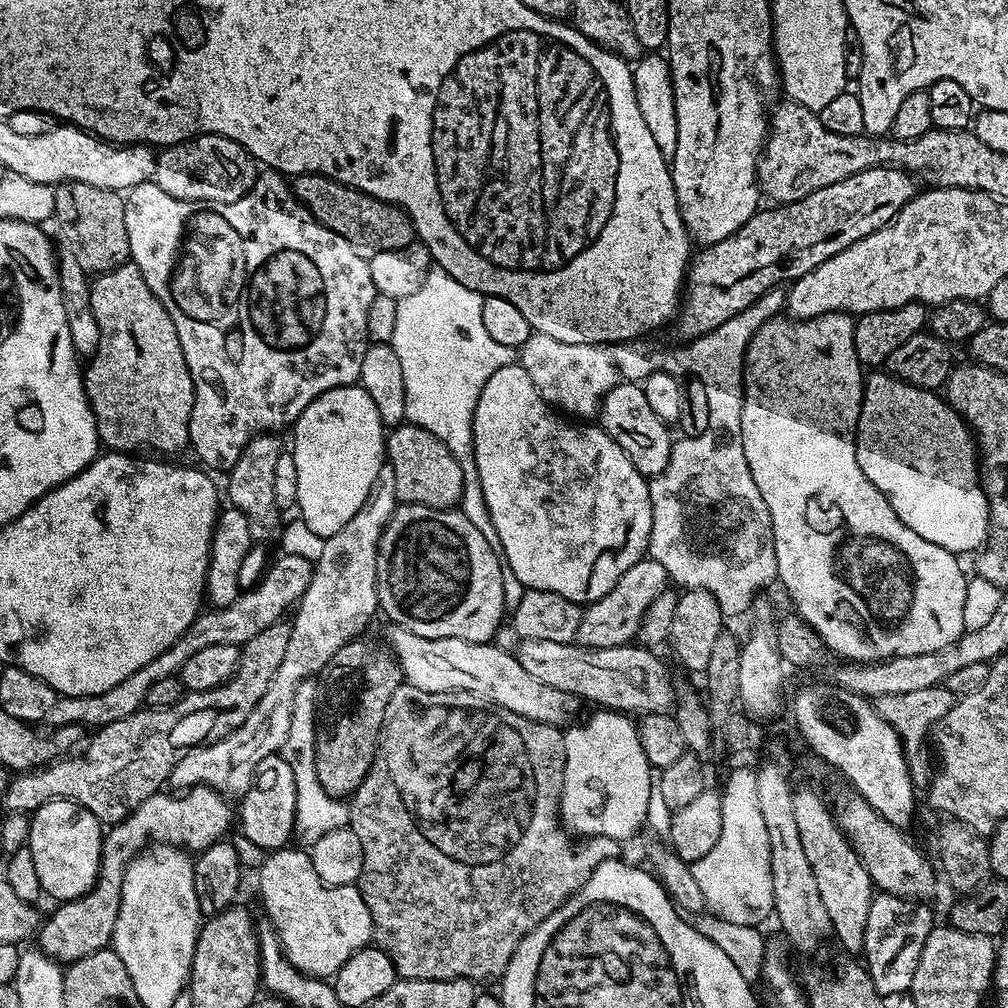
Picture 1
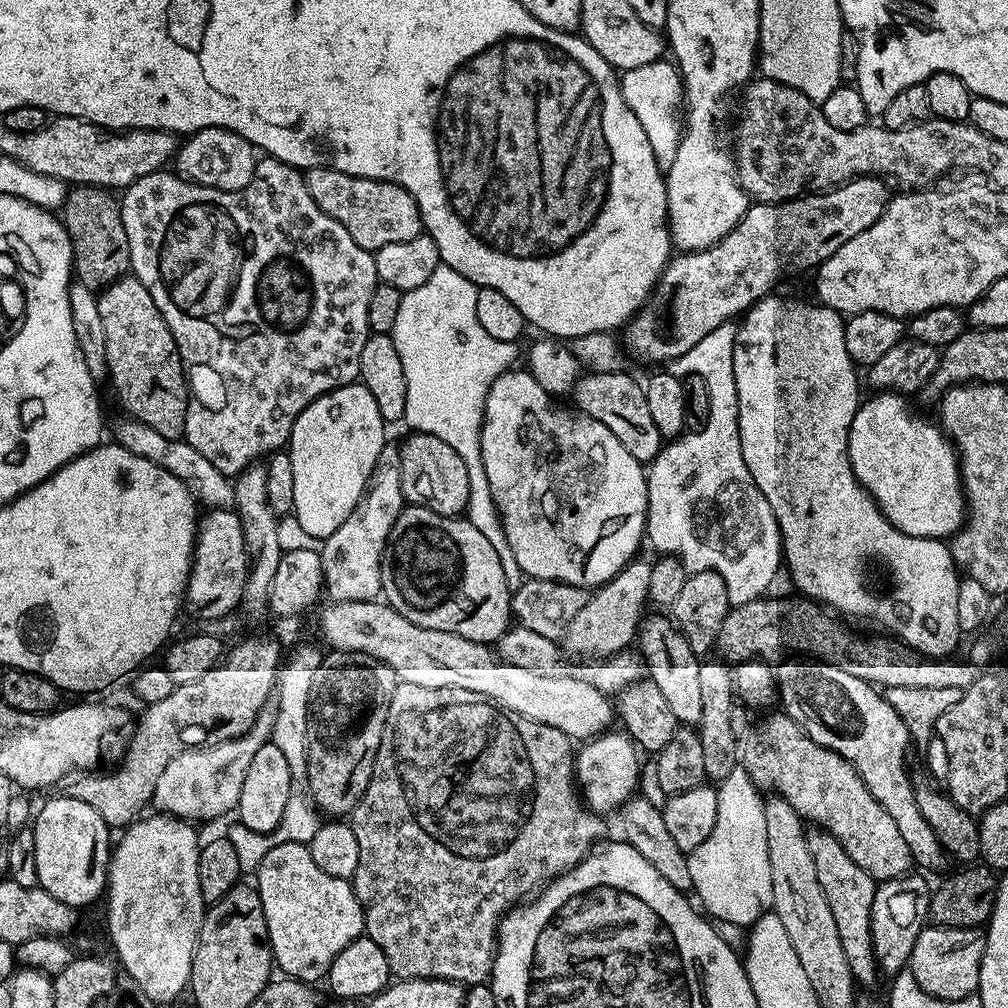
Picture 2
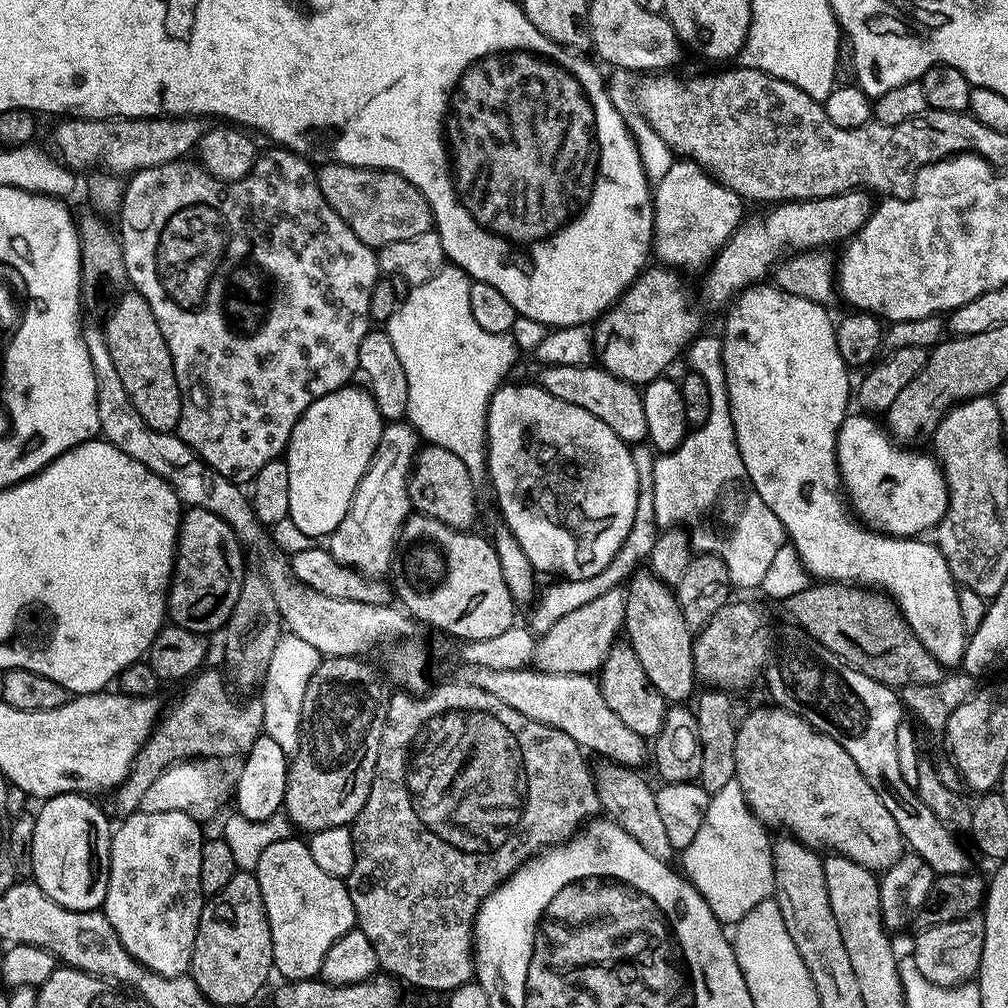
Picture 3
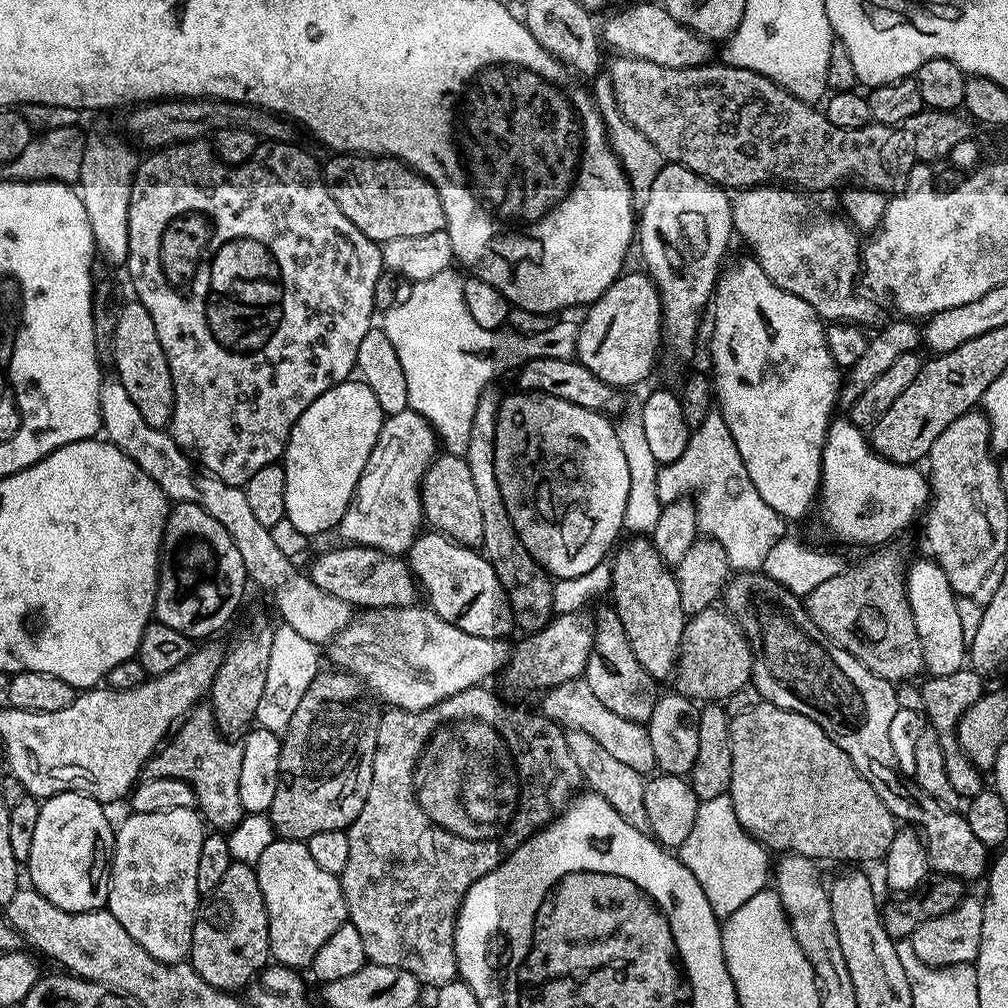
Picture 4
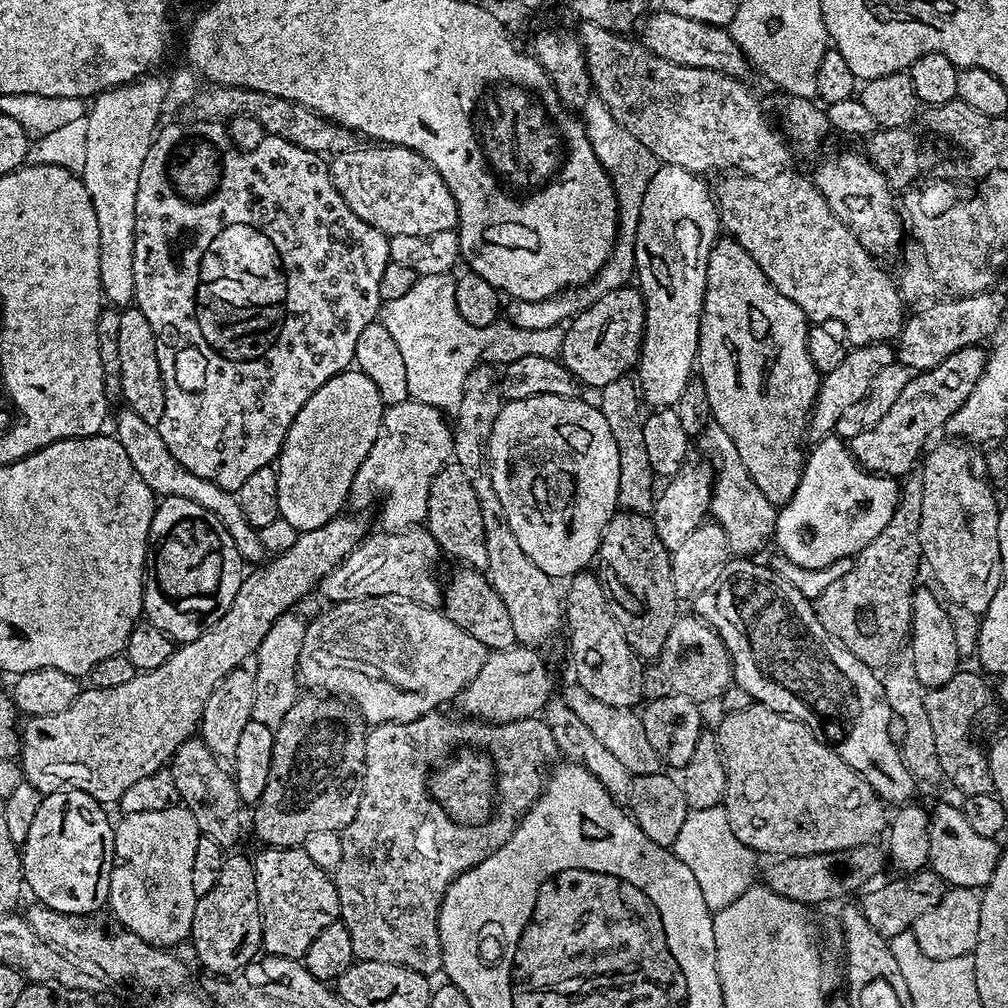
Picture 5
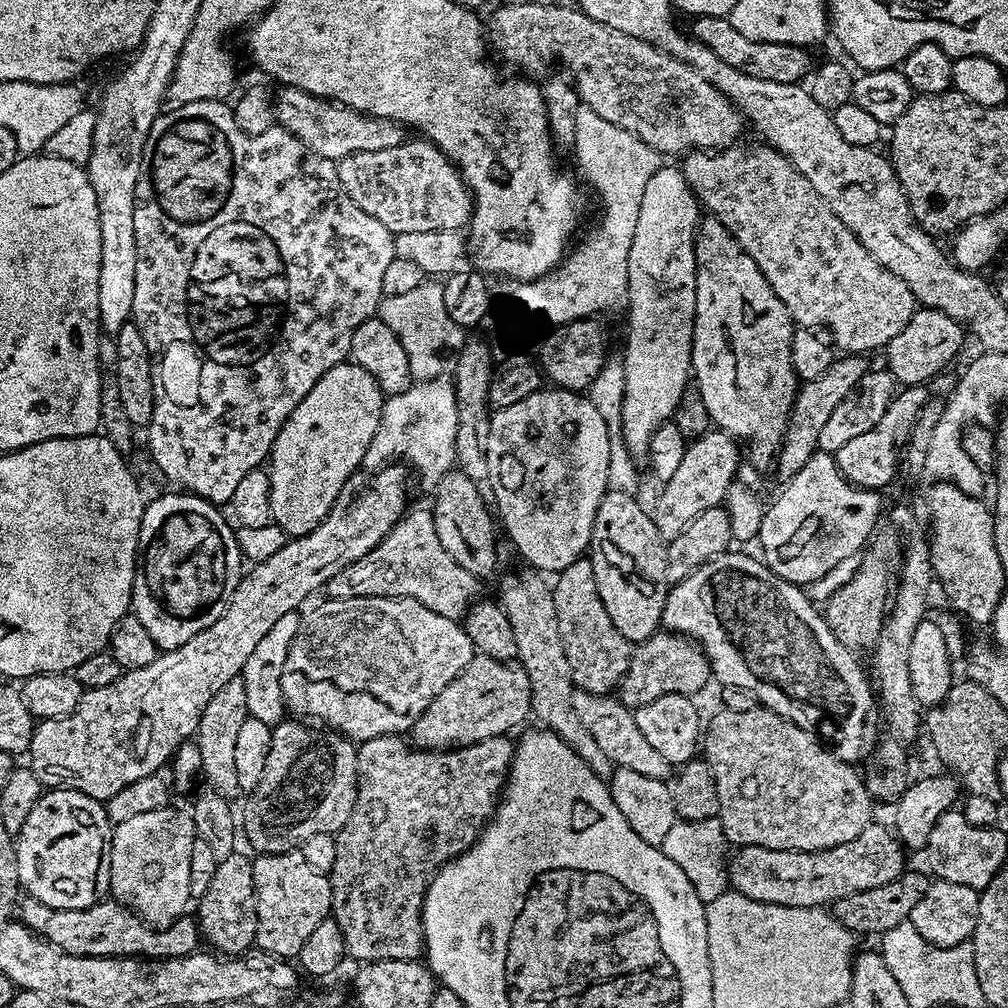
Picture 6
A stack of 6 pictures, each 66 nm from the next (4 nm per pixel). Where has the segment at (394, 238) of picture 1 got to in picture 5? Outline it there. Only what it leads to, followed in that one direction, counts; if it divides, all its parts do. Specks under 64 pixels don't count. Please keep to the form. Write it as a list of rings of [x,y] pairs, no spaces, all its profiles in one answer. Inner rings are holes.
[[[401,144],[368,147],[372,148],[357,146],[351,152],[335,153],[330,160],[332,181],[338,194],[342,194],[346,206],[350,206],[362,222],[374,226],[389,238],[398,234],[438,234],[442,230],[453,230],[461,223],[462,213],[458,206],[454,206],[452,193],[442,190],[442,178],[436,164],[428,156],[418,154],[411,147],[404,148]]]

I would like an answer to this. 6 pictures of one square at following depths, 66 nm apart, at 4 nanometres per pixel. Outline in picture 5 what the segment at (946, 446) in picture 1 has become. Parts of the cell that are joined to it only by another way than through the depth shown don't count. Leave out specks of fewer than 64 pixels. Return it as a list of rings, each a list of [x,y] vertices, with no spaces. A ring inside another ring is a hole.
[[[840,438],[819,441],[818,446],[804,461],[802,479],[796,487],[796,495],[777,511],[778,527],[774,533],[775,543],[780,543],[780,552],[789,560],[789,565],[797,568],[825,568],[835,560],[848,560],[853,554],[863,550],[894,518],[894,508],[902,503],[899,483],[893,477],[878,478],[876,473],[867,472],[852,459],[852,449]]]

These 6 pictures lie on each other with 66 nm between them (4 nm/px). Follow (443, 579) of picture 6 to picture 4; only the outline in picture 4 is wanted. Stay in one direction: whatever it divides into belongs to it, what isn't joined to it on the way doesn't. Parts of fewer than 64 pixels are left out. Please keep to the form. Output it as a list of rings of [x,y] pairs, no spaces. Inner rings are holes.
[[[345,545],[320,555],[308,575],[324,593],[333,594],[354,608],[369,604],[372,610],[399,608],[413,603],[418,584],[407,563],[399,555],[385,554],[371,548]]]

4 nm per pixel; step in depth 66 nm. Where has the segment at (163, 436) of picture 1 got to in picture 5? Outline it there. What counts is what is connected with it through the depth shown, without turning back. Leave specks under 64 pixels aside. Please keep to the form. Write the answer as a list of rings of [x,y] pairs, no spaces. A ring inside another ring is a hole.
[[[128,306],[120,312],[118,322],[118,366],[120,367],[120,385],[122,386],[123,403],[142,422],[156,424],[162,418],[164,409],[164,383],[162,370],[158,366],[158,350],[154,330],[150,330],[150,322],[146,322],[146,314],[142,314],[135,306]]]

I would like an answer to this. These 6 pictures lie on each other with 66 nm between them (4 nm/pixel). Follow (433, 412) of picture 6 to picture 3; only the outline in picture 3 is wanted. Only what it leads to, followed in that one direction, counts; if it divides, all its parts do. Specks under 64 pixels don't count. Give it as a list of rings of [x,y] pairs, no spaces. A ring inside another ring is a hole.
[[[385,423],[376,453],[358,482],[351,506],[328,537],[326,548],[334,559],[355,568],[365,578],[383,577],[394,563],[400,531],[414,512],[408,493],[408,476],[421,447],[422,437],[411,424]]]

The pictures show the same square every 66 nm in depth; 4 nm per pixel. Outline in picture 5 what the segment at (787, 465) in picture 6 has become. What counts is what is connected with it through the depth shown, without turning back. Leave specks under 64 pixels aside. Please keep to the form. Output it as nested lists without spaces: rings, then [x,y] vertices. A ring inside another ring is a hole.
[[[888,342],[882,344],[857,344],[849,347],[844,353],[842,362],[838,362],[838,366],[834,366],[834,370],[823,373],[816,401],[806,421],[807,439],[809,441],[813,440],[812,442],[829,439],[835,433],[836,423],[838,418],[842,418],[842,413],[853,402],[858,402],[858,398],[866,398],[866,390],[870,390],[874,378],[878,378],[878,373],[885,366],[897,363],[897,360],[897,349]]]

